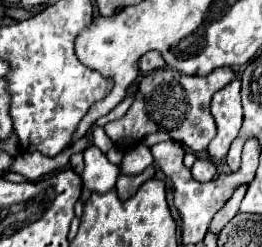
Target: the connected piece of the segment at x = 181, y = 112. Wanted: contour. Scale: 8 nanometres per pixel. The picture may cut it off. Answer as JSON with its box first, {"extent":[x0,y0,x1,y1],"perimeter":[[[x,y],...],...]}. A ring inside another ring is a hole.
{"extent":[103,67,235,153],"perimeter":[[[219,67],[205,77],[183,75],[175,69],[153,71],[141,79],[139,89],[135,93],[135,101],[129,111],[121,119],[107,123],[103,129],[115,143],[115,147],[121,151],[139,145],[151,133],[165,131],[193,153],[203,153],[217,133],[213,115],[209,113],[211,97],[227,83],[231,83],[231,79],[235,79],[235,73],[229,67]]]}

